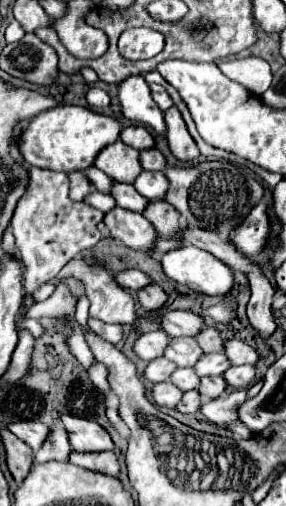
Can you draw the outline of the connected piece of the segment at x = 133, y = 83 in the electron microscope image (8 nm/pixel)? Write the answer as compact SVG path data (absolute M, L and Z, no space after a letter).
M141 74L127 76L123 82L119 82L119 102L121 112L135 122L145 122L151 126L157 134L165 134L163 126L163 112L159 106L155 106L151 98L151 90Z

